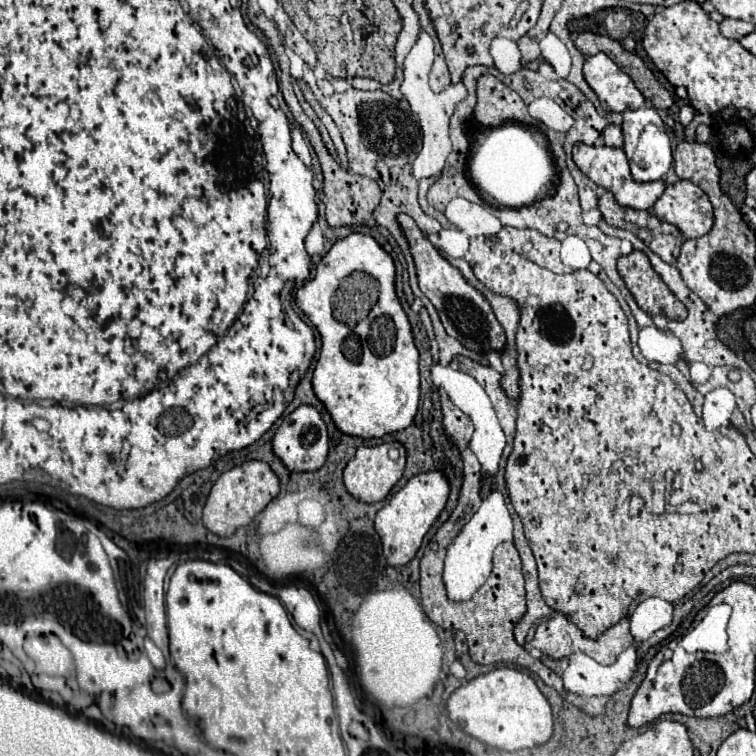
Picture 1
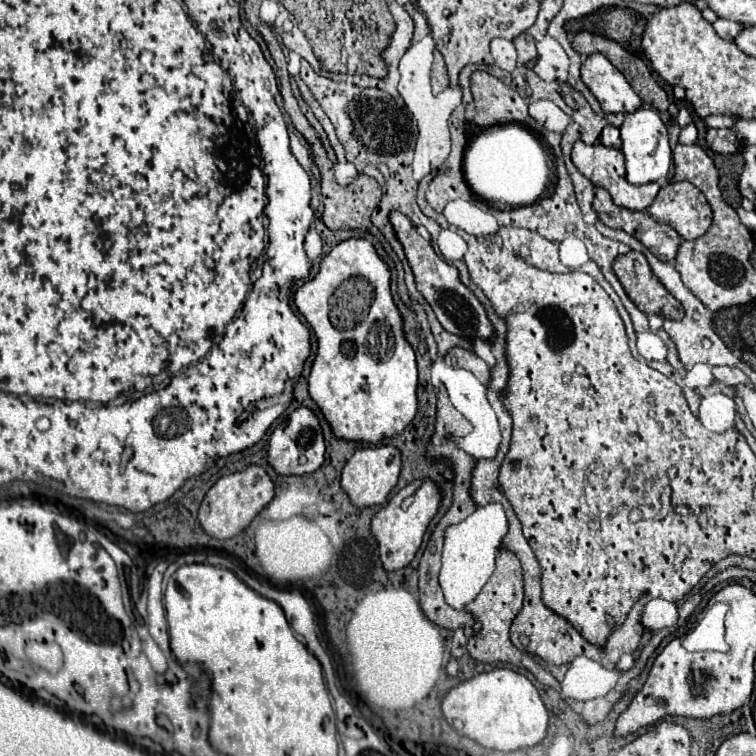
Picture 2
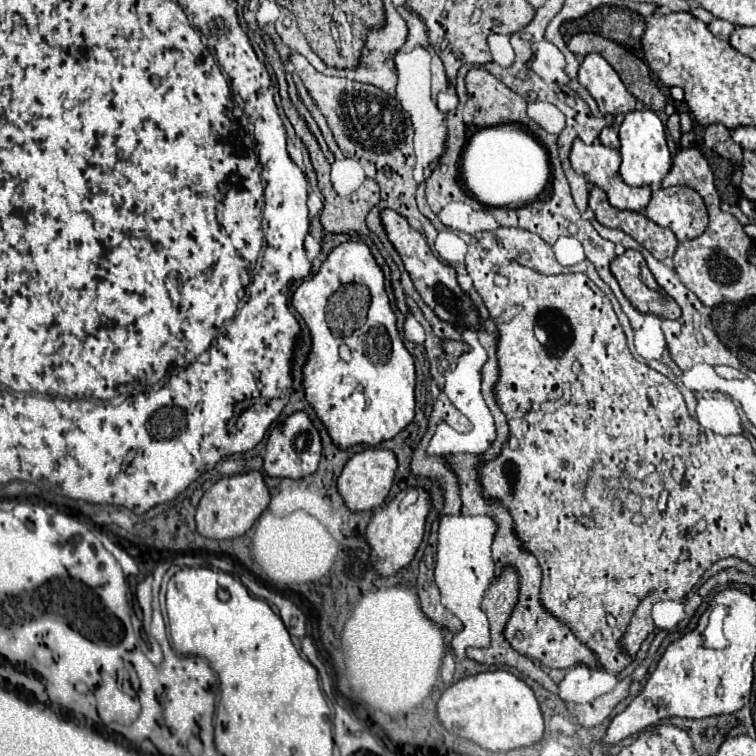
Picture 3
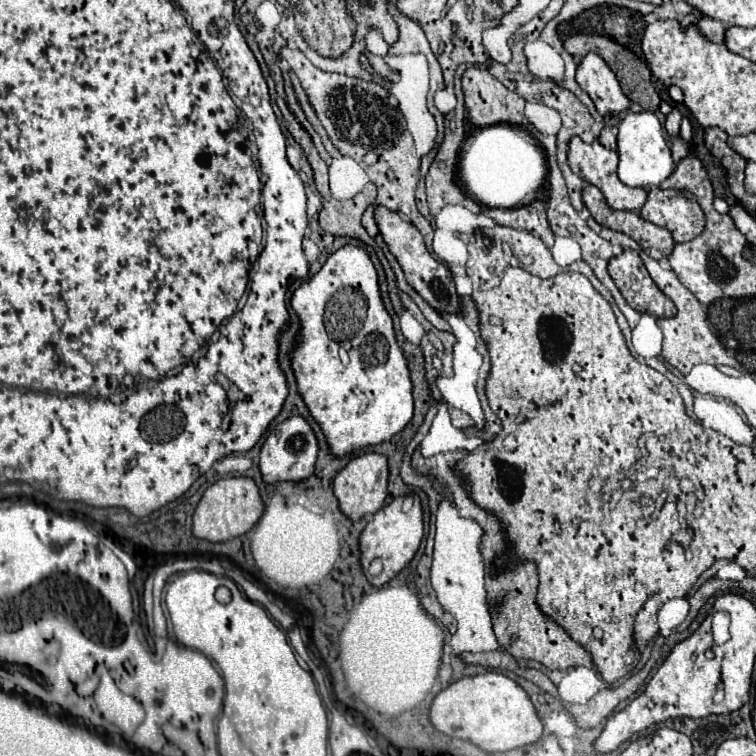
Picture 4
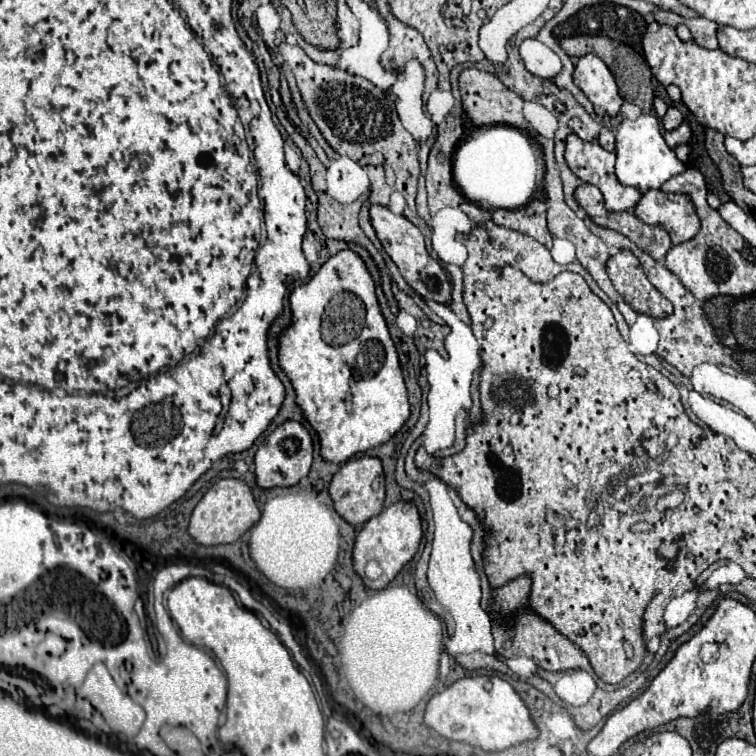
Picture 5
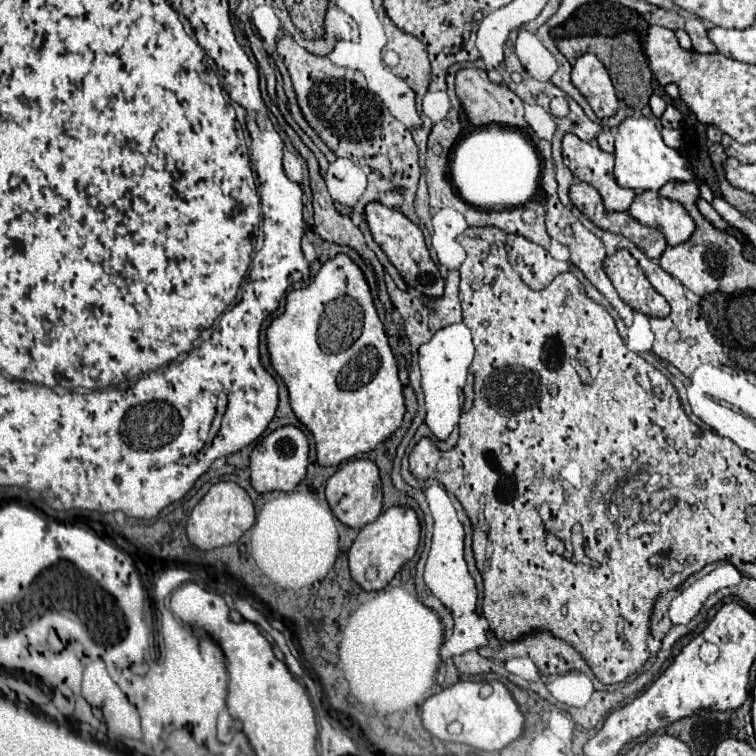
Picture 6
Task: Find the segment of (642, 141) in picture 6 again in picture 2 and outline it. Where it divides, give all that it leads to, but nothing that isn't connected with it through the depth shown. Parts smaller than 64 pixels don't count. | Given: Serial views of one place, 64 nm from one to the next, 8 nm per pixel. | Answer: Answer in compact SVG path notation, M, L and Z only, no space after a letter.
M638 108L636 112L624 114L624 124L620 126L622 152L626 158L626 180L630 184L660 182L666 178L672 166L672 150L668 144L668 132L654 108Z

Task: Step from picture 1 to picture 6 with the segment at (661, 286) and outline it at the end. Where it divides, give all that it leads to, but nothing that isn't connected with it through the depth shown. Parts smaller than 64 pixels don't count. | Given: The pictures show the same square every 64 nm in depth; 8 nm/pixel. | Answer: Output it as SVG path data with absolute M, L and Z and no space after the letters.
M618 250L604 260L604 272L612 280L620 298L646 316L668 316L668 302L652 288L638 260L628 250Z

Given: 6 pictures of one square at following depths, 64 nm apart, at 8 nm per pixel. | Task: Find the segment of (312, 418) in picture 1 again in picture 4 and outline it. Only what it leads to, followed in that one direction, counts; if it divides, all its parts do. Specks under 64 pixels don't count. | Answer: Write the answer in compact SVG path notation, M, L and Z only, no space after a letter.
M290 416L268 434L262 446L262 452L260 452L262 478L264 482L270 482L270 484L282 482L282 480L288 480L288 482L304 480L314 472L316 456L318 456L318 440L314 436L314 430L302 416Z

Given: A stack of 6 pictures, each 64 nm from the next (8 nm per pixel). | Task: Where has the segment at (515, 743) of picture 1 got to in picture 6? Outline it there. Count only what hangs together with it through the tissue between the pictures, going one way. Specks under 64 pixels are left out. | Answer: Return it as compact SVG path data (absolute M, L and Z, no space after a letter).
M460 680L436 692L422 706L424 728L444 742L460 742L474 746L478 750L502 750L508 744L512 744L524 734L524 714L518 708L510 690L502 682L494 680L490 684L492 684L490 696L482 696L480 694L482 682L472 680Z

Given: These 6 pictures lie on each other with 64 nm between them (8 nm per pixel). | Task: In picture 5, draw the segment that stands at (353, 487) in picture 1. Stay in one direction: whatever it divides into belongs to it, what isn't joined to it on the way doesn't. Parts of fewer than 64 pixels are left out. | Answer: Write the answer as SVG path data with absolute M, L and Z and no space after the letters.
M360 456L348 460L330 482L330 496L334 500L336 512L350 522L352 526L360 526L372 516L376 516L384 506L384 468L382 460L376 456Z

